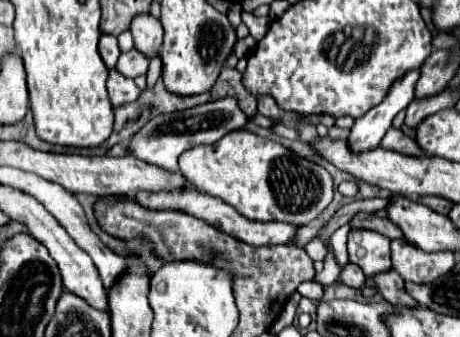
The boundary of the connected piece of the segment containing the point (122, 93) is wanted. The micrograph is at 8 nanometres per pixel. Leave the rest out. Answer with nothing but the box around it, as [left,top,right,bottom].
[108,68,140,106]

